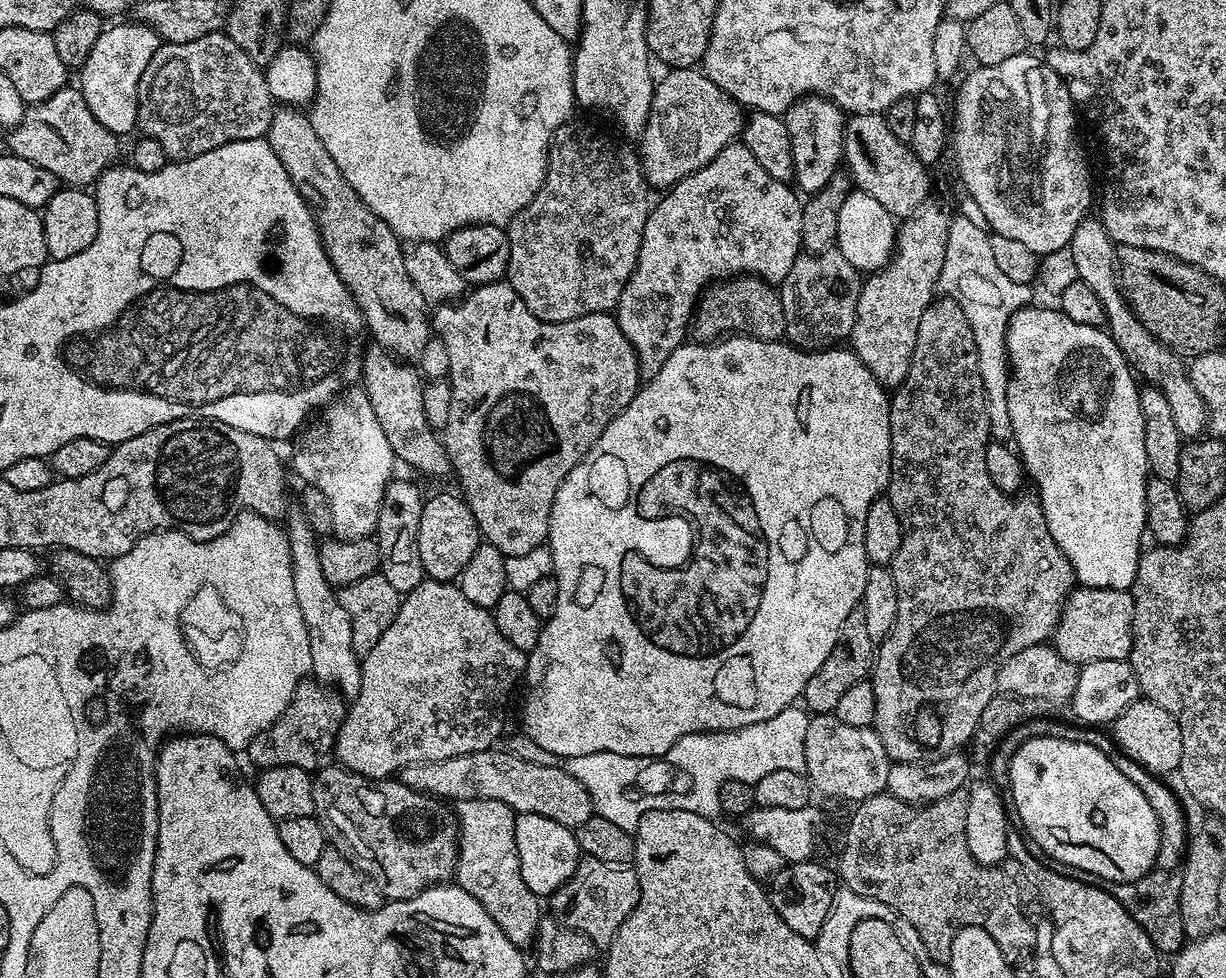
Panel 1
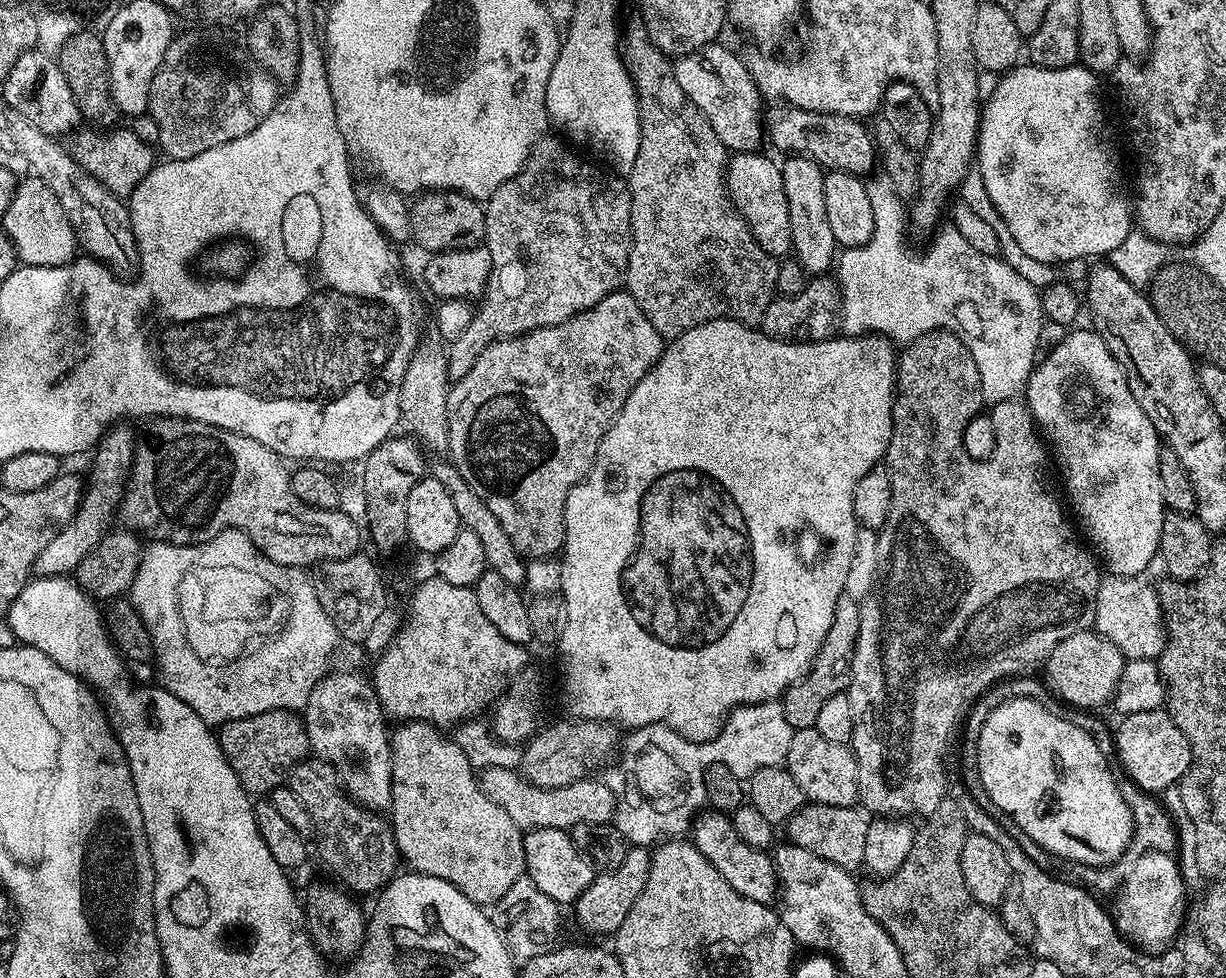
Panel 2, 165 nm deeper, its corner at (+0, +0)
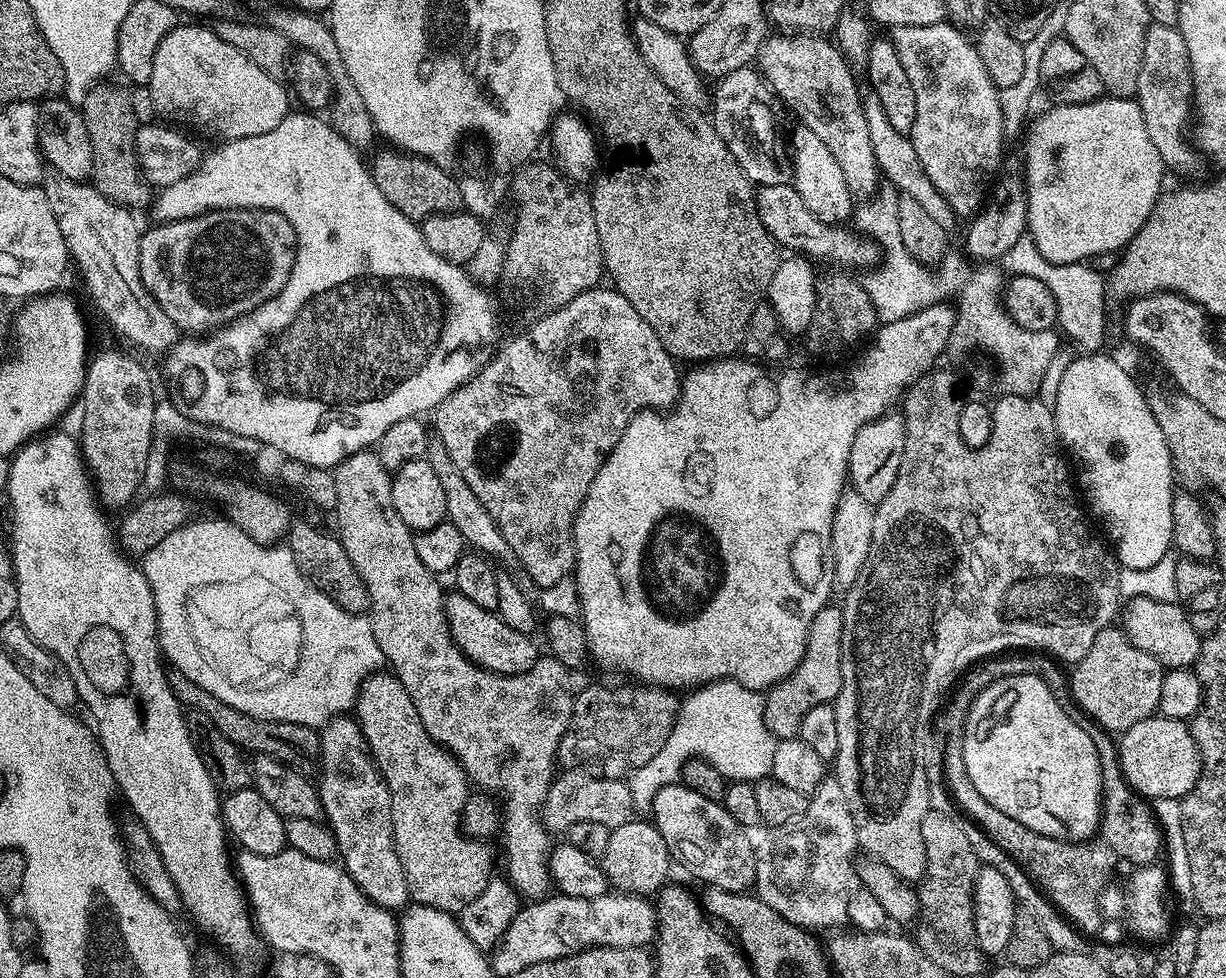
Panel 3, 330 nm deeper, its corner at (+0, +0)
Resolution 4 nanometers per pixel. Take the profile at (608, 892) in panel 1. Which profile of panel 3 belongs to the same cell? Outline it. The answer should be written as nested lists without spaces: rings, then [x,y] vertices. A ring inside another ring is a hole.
[[[633,818],[612,829],[602,861],[604,877],[608,879],[609,885],[617,893],[632,892],[636,896],[659,893],[669,883],[668,875],[672,872],[672,864],[674,865],[672,851],[648,818]]]

